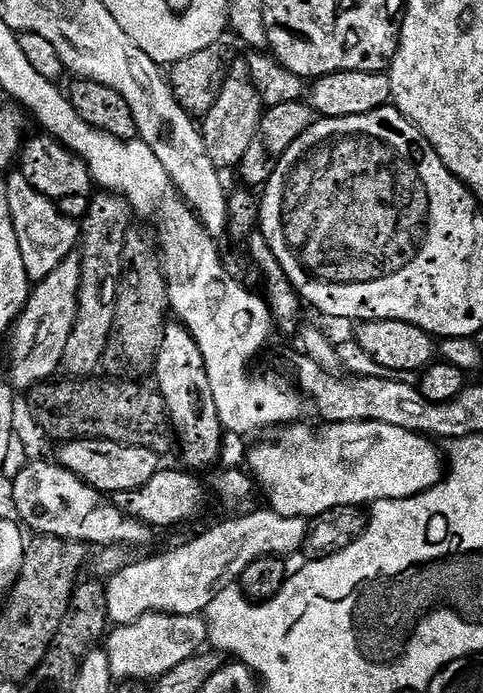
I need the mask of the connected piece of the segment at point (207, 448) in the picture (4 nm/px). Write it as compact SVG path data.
M170 320L165 323L161 344L158 346L155 359L155 376L156 383L154 384L165 402L167 408L166 416L171 421L171 429L175 439L178 441L178 450L180 446L180 456L185 460L183 463L192 470L210 467L220 456L220 436L222 437L220 419L218 418L216 403L210 390L210 383L207 381L204 370L202 352L198 350L193 336L179 321Z

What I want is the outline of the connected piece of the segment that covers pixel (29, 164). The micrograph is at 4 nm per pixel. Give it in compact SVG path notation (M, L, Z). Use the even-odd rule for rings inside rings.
M29 135L23 141L18 157L18 171L25 176L30 186L38 194L45 195L61 214L73 218L83 217L94 195L94 181L88 167L84 165L82 158L75 156L65 144L59 144L53 136L39 135Z

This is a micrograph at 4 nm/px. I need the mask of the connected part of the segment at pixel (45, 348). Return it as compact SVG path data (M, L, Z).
M76 254L65 255L59 266L31 289L28 304L11 329L7 343L12 351L8 364L12 367L10 384L13 389L28 390L56 376L54 374L61 367L63 350L79 314L79 300L80 258Z

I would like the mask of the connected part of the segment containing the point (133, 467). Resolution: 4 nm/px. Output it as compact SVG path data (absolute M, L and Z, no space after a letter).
M75 439L59 445L60 456L58 463L68 472L73 472L82 482L95 488L101 494L114 496L118 492L128 492L130 489L140 488L158 472L162 466L161 455L156 454L150 447L117 443L116 441L97 439Z

